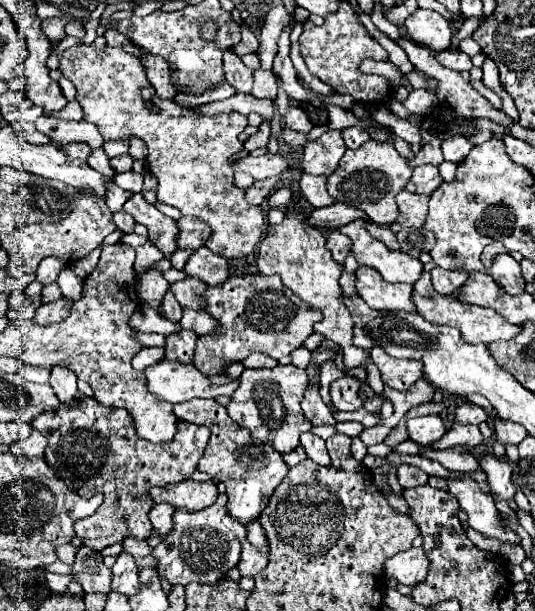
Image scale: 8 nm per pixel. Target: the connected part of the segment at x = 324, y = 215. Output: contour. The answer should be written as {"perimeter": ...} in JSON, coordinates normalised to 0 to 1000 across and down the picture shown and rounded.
{"perimeter":[[[624,332],[617,339],[602,339],[602,342],[587,342],[587,349],[576,355],[576,365],[583,372],[617,372],[617,375],[632,375],[639,368],[650,368],[665,358],[688,358],[688,352],[680,352],[680,345],[650,339],[643,332]]]}

